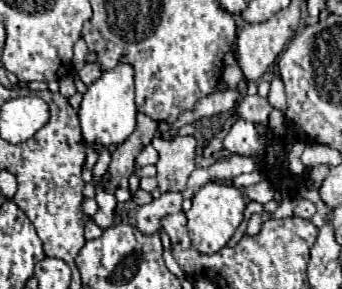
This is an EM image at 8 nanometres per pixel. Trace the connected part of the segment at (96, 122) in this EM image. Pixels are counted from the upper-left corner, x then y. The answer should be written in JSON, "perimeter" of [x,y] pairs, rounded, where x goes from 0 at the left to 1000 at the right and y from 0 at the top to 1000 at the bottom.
{"perimeter":[[[348,215],[330,242],[301,242],[295,270],[284,270],[284,284],[266,284],[243,325],[231,415],[249,491],[284,491],[301,505],[365,491],[395,450],[395,394],[401,374],[389,325],[389,228],[377,228],[377,215]]]}

